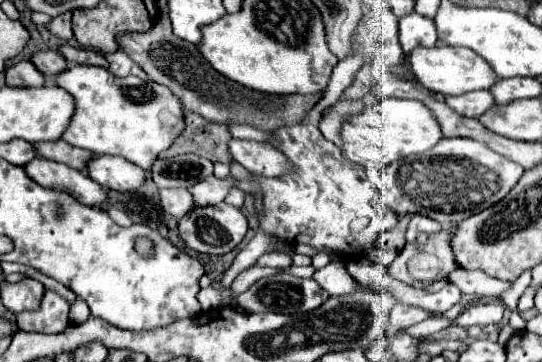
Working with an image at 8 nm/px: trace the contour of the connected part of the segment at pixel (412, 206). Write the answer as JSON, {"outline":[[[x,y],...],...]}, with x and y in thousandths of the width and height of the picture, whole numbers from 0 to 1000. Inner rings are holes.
{"outline":[[[817,381],[803,409],[777,431],[718,453],[699,492],[699,536],[740,597],[773,586],[817,624],[843,619],[865,597],[906,575],[939,536],[946,508],[965,486],[965,459],[910,420],[899,398],[869,381]],[[718,481],[718,486],[710,486]],[[744,481],[744,486],[721,486]]]}

